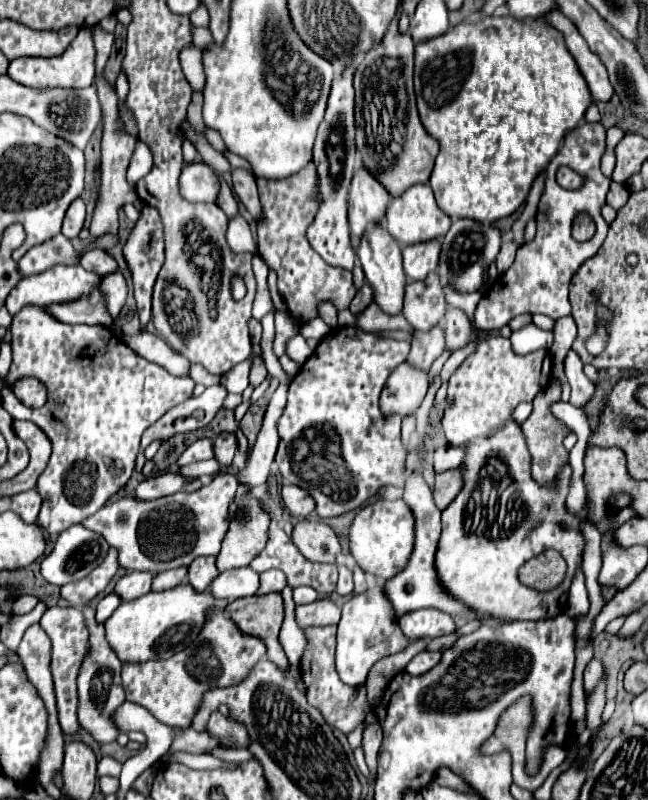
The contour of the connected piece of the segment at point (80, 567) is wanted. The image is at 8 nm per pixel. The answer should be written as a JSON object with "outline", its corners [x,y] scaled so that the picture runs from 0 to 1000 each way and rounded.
{"outline":[[[111,656],[105,659],[102,664],[96,664],[83,679],[83,686],[77,689],[77,694],[71,694],[62,704],[62,716],[65,721],[80,729],[80,731],[102,731],[102,729],[111,729],[111,726],[120,726],[127,721],[133,721],[136,716],[142,716],[164,696],[170,681],[164,679],[164,674],[148,666],[148,664],[139,664],[133,661],[130,656]]]}

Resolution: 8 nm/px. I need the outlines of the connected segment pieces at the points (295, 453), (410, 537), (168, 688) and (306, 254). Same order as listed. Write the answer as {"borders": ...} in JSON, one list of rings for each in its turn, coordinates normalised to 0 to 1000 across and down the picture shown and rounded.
{"borders":[[[[552,406],[519,409],[491,429],[485,444],[463,459],[444,484],[444,501],[426,531],[432,544],[426,581],[438,604],[451,604],[475,614],[494,646],[522,646],[552,636],[593,606],[623,610],[631,591],[627,586],[627,561],[617,554],[617,521],[596,521],[586,514],[583,501],[599,469],[630,446],[630,439],[633,426],[611,426],[583,416],[565,416]]],[[[583,624],[580,629],[559,634],[540,656],[537,674],[540,691],[562,716],[586,721],[593,726],[605,724],[630,704],[639,681],[639,649],[633,634],[620,624],[611,626]]],[[[327,759],[318,766],[318,779],[296,806],[253,826],[188,831],[188,856],[194,871],[204,879],[228,886],[231,894],[247,904],[265,904],[265,909],[293,909],[296,894],[306,886],[315,864],[324,859],[367,856],[373,846],[386,841],[383,836],[389,836],[404,821],[410,821],[407,801],[367,791],[349,766],[336,759]]],[[[478,201],[460,216],[438,224],[398,224],[404,271],[398,281],[398,316],[417,336],[429,341],[429,364],[457,406],[469,406],[491,396],[494,379],[512,379],[522,389],[537,386],[549,369],[543,341],[506,331],[475,304],[472,286],[491,266],[491,229],[488,206]]]]}

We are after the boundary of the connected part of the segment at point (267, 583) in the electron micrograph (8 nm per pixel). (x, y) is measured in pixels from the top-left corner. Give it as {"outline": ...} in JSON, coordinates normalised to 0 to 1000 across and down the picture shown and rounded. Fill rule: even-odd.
{"outline":[[[410,714],[401,719],[401,734],[395,744],[410,744],[410,741],[435,741],[441,734],[441,721],[435,714]]]}

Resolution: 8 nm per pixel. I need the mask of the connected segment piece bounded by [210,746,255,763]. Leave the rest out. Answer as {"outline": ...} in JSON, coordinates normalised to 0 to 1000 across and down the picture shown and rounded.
{"outline":[[[338,933],[329,936],[324,943],[341,950],[363,954],[394,949],[383,938],[349,938]]]}

